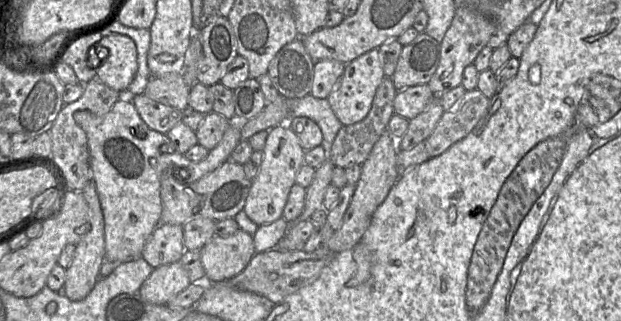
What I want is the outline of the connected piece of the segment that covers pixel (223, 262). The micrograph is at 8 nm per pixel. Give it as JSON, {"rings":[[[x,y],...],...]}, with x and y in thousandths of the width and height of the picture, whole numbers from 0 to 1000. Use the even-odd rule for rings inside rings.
{"rings":[[[388,713],[367,738],[341,738],[322,779],[330,872],[367,875],[388,850],[411,791],[407,735]]]}

